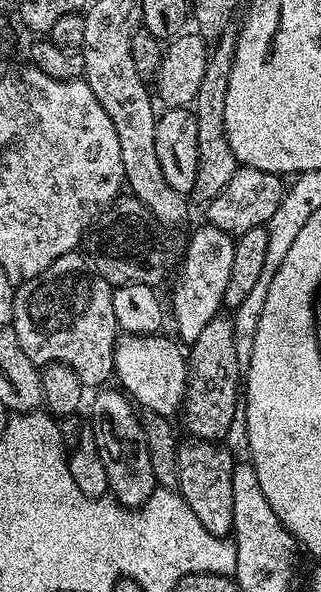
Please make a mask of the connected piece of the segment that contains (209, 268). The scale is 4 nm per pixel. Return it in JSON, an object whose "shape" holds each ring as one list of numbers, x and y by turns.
{"shape":[[203,224,200,230,192,232,187,251,183,254,183,267,171,290,171,306,169,302,170,313,171,310,175,313,174,333,180,343,195,342,205,324,209,324,209,320,216,318,224,309,225,284,229,284,229,272,233,269,234,247,235,238,216,226]]}

